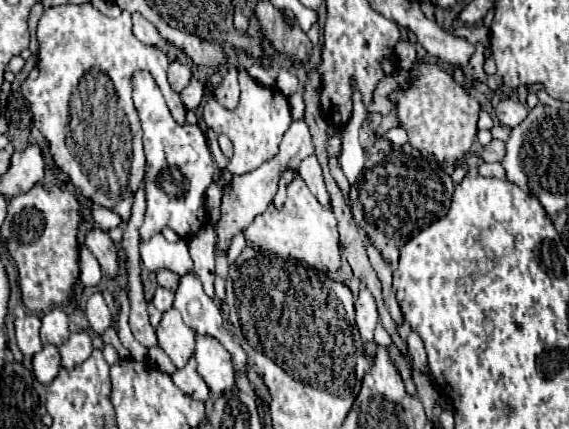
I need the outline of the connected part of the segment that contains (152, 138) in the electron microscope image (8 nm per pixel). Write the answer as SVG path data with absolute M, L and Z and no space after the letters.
M138 70L132 78L134 106L142 120L144 150L146 150L146 216L140 228L142 240L160 234L162 228L172 228L182 238L192 238L206 222L206 188L214 180L216 164L208 150L206 134L200 126L178 124L160 92L156 82L146 70Z

